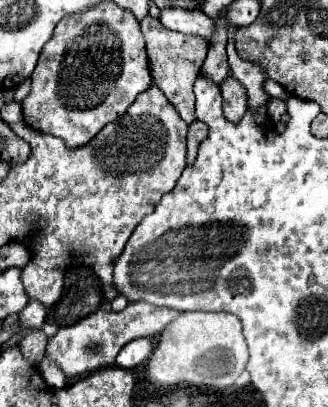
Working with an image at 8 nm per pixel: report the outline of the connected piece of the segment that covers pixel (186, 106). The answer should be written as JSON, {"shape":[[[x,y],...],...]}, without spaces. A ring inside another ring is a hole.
{"shape":[[[146,16],[140,22],[140,28],[142,28],[142,34],[146,38],[146,52],[148,52],[148,58],[152,62],[152,74],[154,74],[156,86],[164,92],[164,96],[174,104],[178,114],[188,124],[194,122],[196,116],[192,116],[192,110],[194,110],[192,84],[196,80],[196,74],[200,72],[204,58],[206,58],[206,42],[202,38],[192,38],[188,34],[168,30],[160,24],[160,20],[156,20],[152,16]]]}

